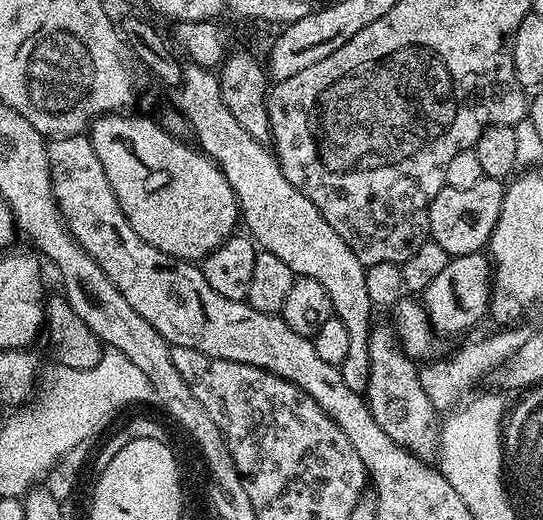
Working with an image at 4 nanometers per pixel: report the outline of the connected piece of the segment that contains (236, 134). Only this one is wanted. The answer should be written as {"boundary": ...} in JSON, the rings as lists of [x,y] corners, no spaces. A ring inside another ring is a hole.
{"boundary":[[[187,61],[182,67],[182,82],[176,93],[177,109],[198,137],[197,149],[221,166],[237,196],[240,218],[244,226],[246,222],[249,237],[262,250],[280,256],[295,276],[320,280],[320,284],[324,284],[324,292],[328,292],[328,300],[332,300],[333,317],[344,320],[344,328],[348,328],[348,356],[344,356],[344,364],[340,367],[344,384],[348,384],[352,392],[365,395],[370,375],[368,340],[376,322],[376,307],[369,299],[365,279],[367,267],[356,260],[356,252],[340,240],[332,224],[320,216],[316,204],[312,204],[304,192],[288,184],[288,176],[284,176],[271,147],[254,139],[232,116],[221,96],[219,75],[213,69]]]}

